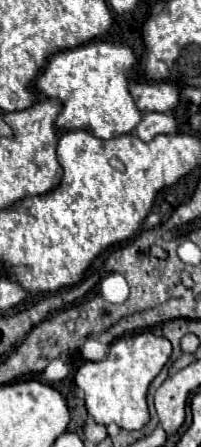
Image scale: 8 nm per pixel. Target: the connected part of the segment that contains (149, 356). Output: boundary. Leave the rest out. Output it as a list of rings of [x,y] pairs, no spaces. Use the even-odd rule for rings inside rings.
[[[147,331],[133,335],[131,343],[127,343],[125,339],[117,339],[109,347],[107,359],[99,363],[85,361],[75,373],[75,385],[85,393],[85,407],[89,417],[93,417],[95,423],[101,425],[115,423],[117,427],[127,431],[143,429],[149,423],[149,411],[145,399],[149,383],[159,375],[169,355],[171,355],[171,343],[165,337]]]

